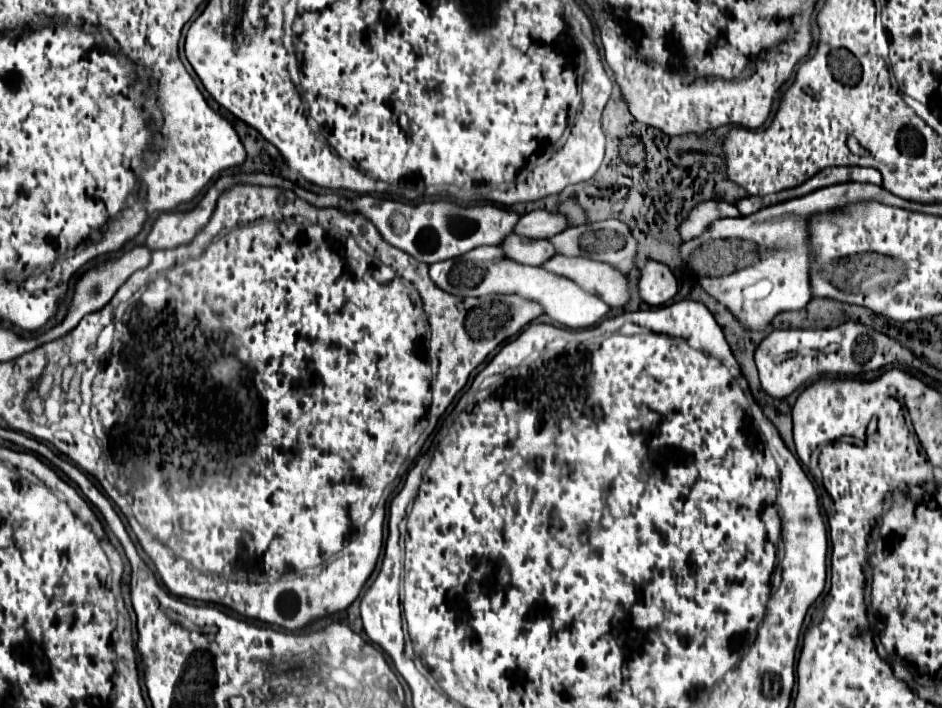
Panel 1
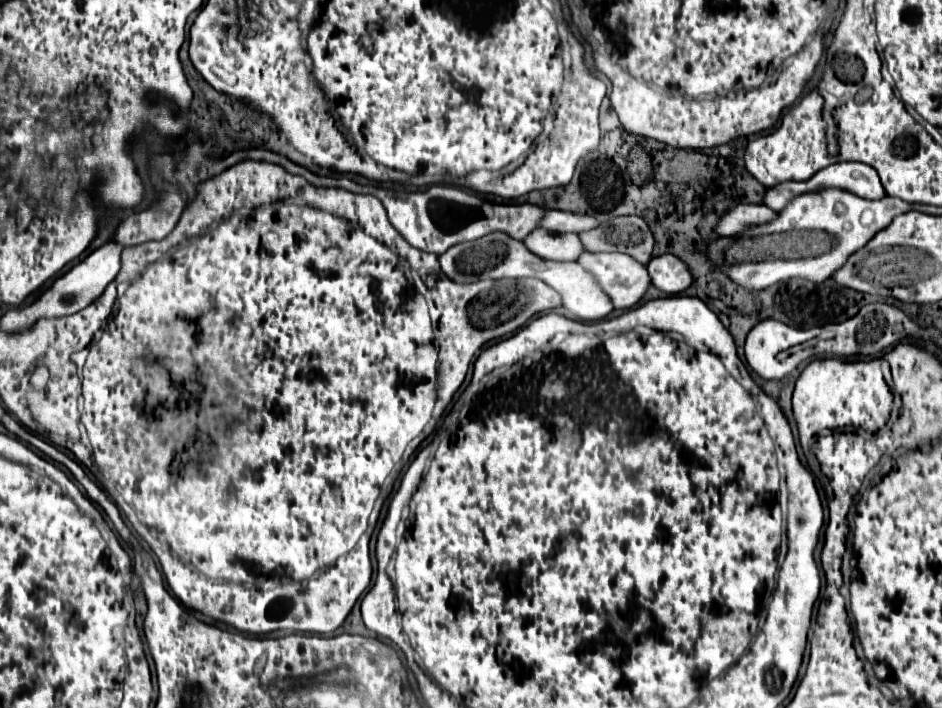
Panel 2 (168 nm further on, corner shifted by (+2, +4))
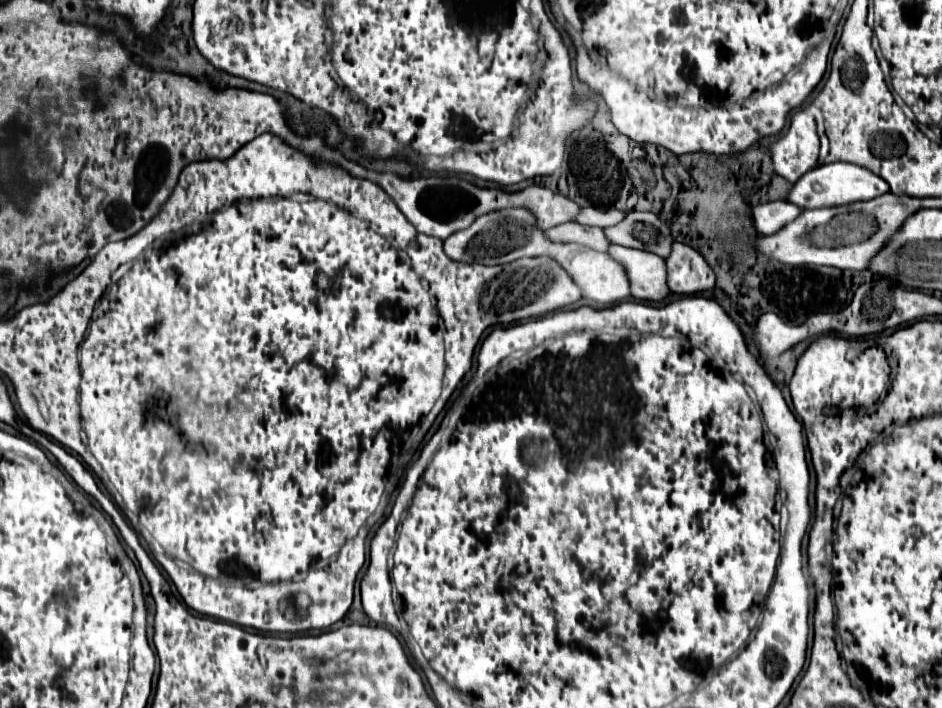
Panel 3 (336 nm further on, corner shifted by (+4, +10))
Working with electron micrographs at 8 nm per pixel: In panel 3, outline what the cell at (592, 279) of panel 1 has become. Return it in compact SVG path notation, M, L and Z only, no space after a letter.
M610 244L608 256L624 266L630 280L630 296L636 300L662 300L670 290L666 286L664 258L648 254L644 250L632 250L618 244Z

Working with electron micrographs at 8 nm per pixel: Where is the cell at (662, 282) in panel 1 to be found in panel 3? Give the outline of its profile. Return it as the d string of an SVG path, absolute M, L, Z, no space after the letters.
M680 242L672 244L672 252L666 258L668 288L676 294L694 294L710 290L714 286L714 272L704 258Z

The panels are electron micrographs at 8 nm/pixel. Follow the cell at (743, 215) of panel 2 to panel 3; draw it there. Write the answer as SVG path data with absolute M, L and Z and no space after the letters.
M766 202L752 206L752 222L758 234L774 234L788 222L792 222L802 210L790 202Z

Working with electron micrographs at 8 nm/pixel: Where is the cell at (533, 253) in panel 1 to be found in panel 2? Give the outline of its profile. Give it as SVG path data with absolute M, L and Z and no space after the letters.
M544 228L534 230L524 242L530 252L546 260L578 260L586 252L578 234L560 234Z

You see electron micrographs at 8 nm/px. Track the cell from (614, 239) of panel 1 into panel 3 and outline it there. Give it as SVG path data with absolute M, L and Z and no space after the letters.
M628 212L620 224L604 228L604 234L612 244L646 250L662 258L668 256L672 244L670 228L652 212Z

